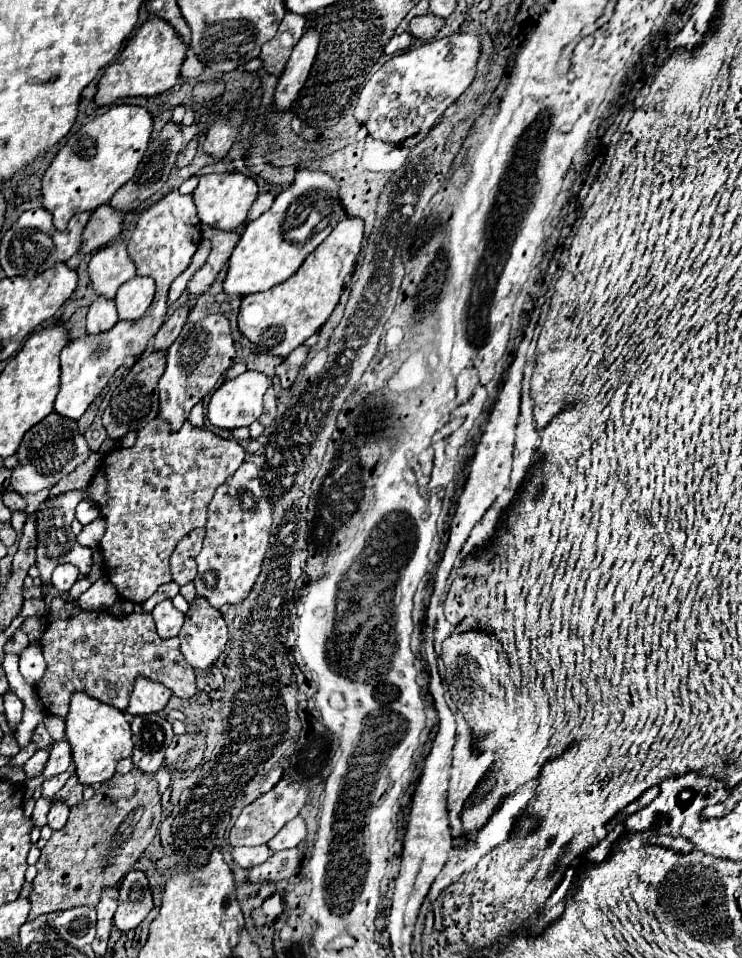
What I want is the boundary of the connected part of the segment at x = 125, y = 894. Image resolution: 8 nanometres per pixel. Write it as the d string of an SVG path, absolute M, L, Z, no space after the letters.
M132 869L128 877L124 877L120 883L120 897L118 897L118 909L114 913L114 925L120 931L130 931L146 919L152 907L154 903L146 875L142 871Z

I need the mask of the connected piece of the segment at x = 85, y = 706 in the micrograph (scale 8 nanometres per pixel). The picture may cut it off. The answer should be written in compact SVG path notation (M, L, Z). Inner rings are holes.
M80 691L72 693L70 713L66 721L66 741L72 747L72 761L76 767L76 777L84 785L102 785L116 773L116 763L122 757L132 755L132 733L120 709L106 705Z

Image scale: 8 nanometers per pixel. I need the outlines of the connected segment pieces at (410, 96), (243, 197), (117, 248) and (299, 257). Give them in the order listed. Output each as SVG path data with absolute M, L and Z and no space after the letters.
M456 33L394 55L360 89L354 117L368 129L372 139L386 143L400 143L422 127L432 127L472 83L478 53L480 41L476 35Z
M242 173L200 175L200 183L198 183L196 191L192 193L200 223L212 225L218 229L226 229L226 231L234 231L246 221L246 215L248 215L252 203L256 201L256 195L258 195L256 181L252 177L242 175Z
M114 241L106 249L100 249L92 257L88 271L94 293L106 299L114 297L118 287L136 275L132 259L128 257L126 245L122 241Z
M310 169L298 171L290 189L282 191L266 213L246 223L246 229L228 259L228 273L222 283L224 293L250 295L286 281L298 271L306 255L328 237L332 227L344 215L346 213L338 199L338 187L328 173Z

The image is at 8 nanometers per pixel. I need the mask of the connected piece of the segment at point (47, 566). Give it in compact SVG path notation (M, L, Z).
M70 491L70 493L64 493L64 495L58 495L56 499L50 499L48 503L44 503L40 507L40 513L38 513L38 525L36 525L36 531L38 531L38 553L36 553L36 563L40 567L40 577L44 581L50 581L50 575L54 571L54 567L58 563L72 563L78 567L80 573L87 576L92 567L92 561L90 561L90 555L92 555L92 549L88 547L82 547L78 545L78 541L74 539L74 533L70 531L70 523L74 519L74 509L76 505L82 501L80 497L80 491Z

